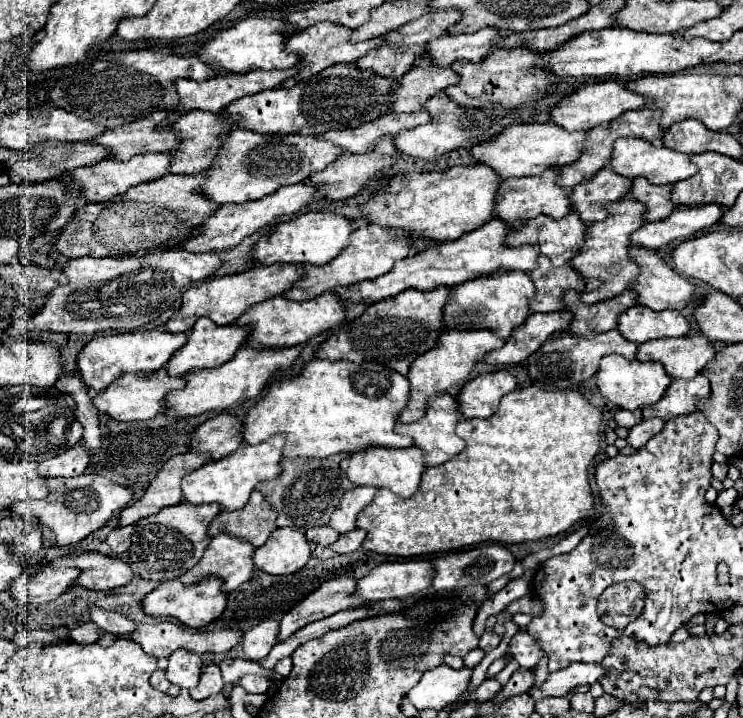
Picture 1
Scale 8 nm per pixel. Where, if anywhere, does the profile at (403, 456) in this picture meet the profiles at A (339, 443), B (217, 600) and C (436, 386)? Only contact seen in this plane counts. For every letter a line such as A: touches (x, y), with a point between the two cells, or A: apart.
A: touches (380, 446)
B: apart
C: apart

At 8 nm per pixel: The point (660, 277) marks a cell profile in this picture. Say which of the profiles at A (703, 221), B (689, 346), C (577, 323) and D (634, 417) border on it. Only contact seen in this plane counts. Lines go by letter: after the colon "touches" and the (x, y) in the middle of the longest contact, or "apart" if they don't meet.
A: touches (643, 247)
B: apart
C: touches (635, 294)
D: apart

